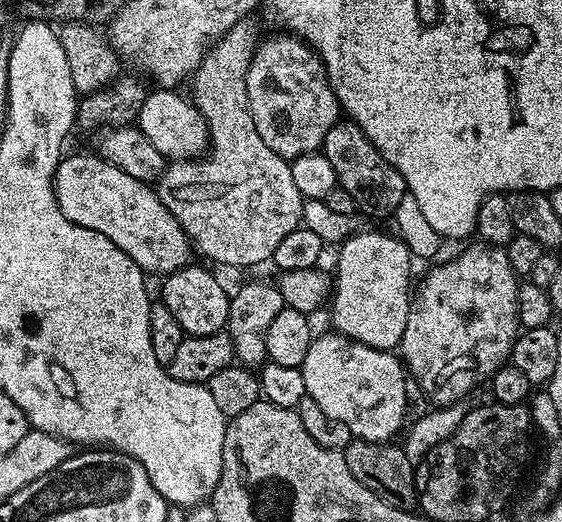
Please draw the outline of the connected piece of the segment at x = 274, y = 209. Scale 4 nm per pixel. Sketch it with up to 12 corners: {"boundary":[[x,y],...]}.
{"boundary":[[234,23],[190,76],[209,150],[164,166],[159,200],[212,264],[255,267],[303,222],[257,133]]}

